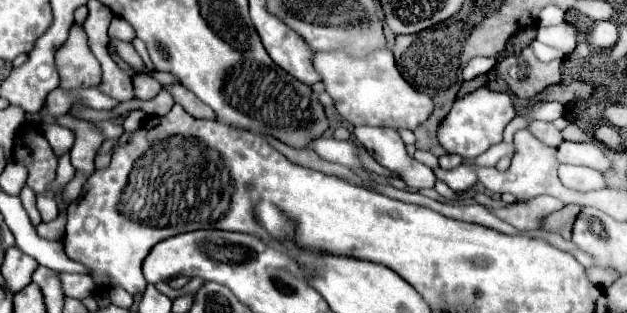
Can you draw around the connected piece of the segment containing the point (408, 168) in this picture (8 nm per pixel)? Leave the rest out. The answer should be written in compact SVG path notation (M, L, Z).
M354 127L352 135L358 139L358 143L388 171L398 173L400 179L414 189L432 189L436 183L436 177L430 183L416 183L416 169L420 169L420 161L416 161L414 157L410 157L406 153L406 147L400 139L400 135L396 133L396 129L388 129L388 127Z

